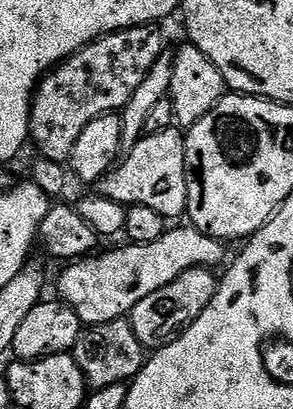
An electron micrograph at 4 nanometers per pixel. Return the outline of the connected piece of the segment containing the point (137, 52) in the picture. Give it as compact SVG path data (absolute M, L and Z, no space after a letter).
M135 25L107 33L44 74L32 97L28 128L31 144L36 144L41 158L67 162L78 135L93 119L122 111L130 103L130 95L138 91L150 67L166 52L164 37L156 29L152 25Z

